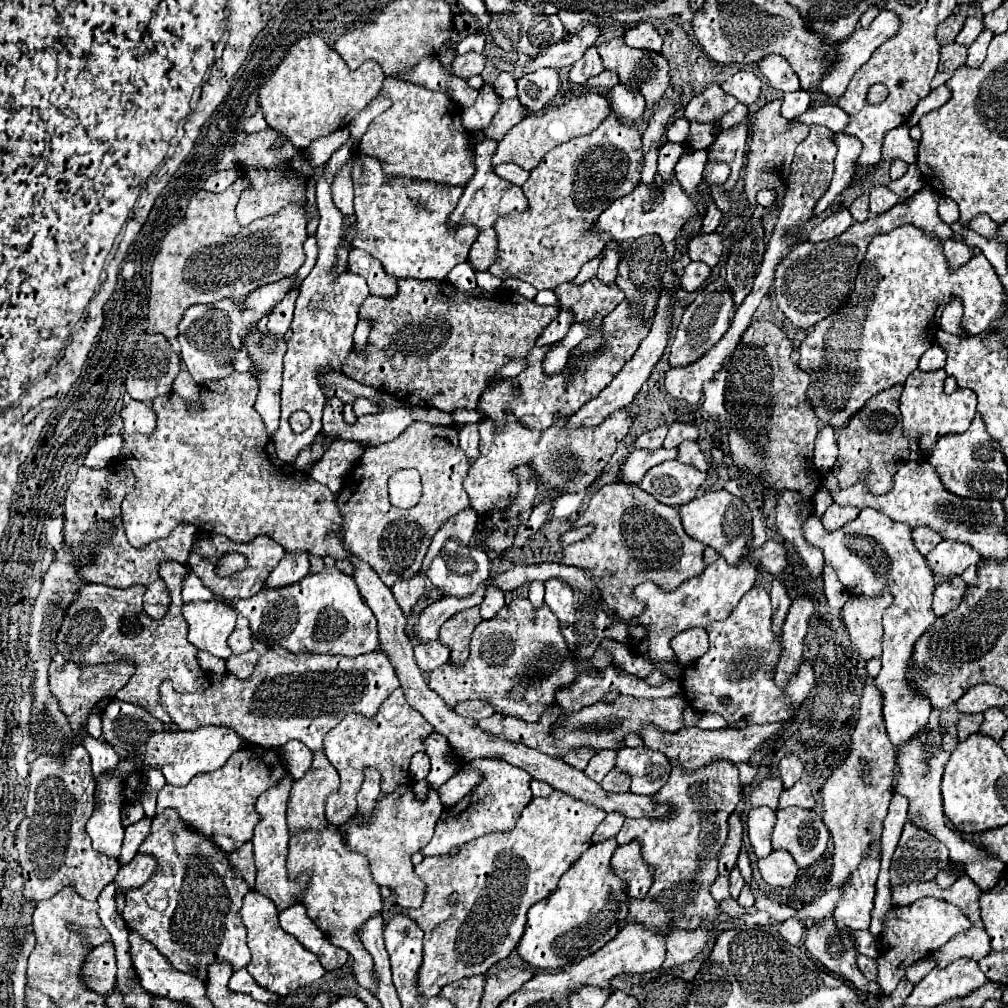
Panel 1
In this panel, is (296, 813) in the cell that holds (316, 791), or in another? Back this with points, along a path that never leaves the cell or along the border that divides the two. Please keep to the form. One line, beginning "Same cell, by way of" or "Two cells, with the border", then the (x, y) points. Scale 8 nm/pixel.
Same cell, by way of (305, 802)

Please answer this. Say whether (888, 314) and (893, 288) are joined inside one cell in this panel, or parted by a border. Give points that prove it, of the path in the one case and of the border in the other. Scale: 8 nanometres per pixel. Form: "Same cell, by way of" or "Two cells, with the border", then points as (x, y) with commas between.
Same cell, by way of (882, 314), (895, 300)

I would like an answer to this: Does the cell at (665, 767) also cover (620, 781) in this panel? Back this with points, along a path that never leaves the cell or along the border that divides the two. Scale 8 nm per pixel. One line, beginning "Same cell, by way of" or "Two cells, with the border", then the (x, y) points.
Two cells, with the border (615, 767), (621, 769), (622, 771), (628, 772), (631, 775), (632, 782), (629, 791)

